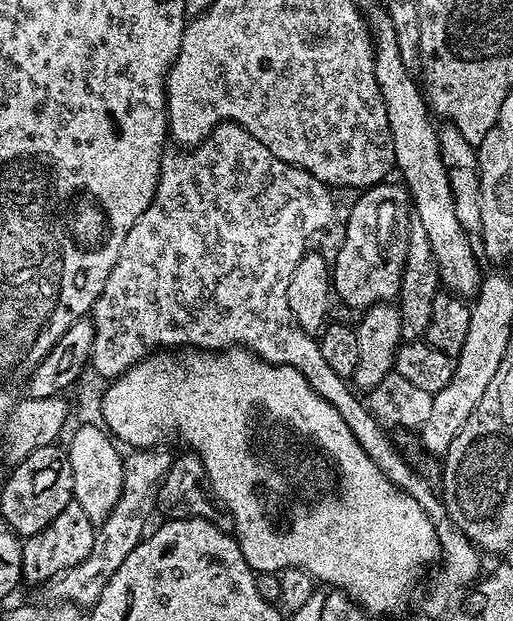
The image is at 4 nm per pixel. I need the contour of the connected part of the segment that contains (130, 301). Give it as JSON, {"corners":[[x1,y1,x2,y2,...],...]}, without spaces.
{"corners":[[233,122,218,124,207,134,201,144,195,144,193,148,183,151,181,154,183,156,167,155,163,159,162,171,158,173,158,188,154,191,152,202,148,206,148,210,144,210,144,214,140,214,140,218,136,218,132,230,128,230,128,238,124,238,124,246,120,246,120,258,116,258,116,266,112,266,112,274,108,274,108,278,104,282,104,290,96,298,92,309,94,325,94,341,90,351,92,368,95,368,102,376,117,378,138,361,146,359,155,350,161,349,158,348,161,344,167,344,170,348,176,347,177,344,190,344,186,346,193,346,198,350,221,350,241,346,249,348,254,355,262,357,270,364,291,364,296,370,300,370,306,375,307,382,345,418,348,426,354,431,354,437,382,465,386,479,401,488,410,497,416,498,422,508,429,512,431,519,440,519,442,508,433,492,426,486,425,480,394,449,393,442,386,437,387,429,375,420,373,412,364,407,363,401,361,404,353,396,355,393,352,391,351,385,340,374,336,374,336,370,332,370,332,366,328,366,328,362,324,362,324,354,319,341,299,326,288,302,288,286,292,282,292,274,296,270,300,258,308,250,306,239,318,227,328,227,330,219,334,216,334,200,330,197,331,189,312,174,305,172,303,168,298,168,294,164,286,164,279,156,272,154,272,150,268,150,268,146,264,146,264,142,260,142,245,128,241,128,240,125]]}

